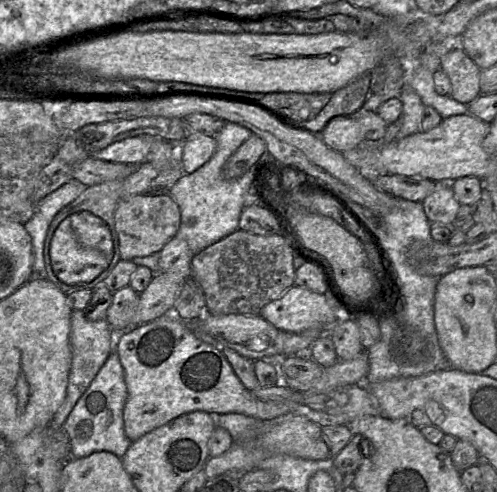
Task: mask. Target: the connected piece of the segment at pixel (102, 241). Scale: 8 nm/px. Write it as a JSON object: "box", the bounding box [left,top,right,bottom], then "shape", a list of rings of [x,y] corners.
{"box":[50,211,113,286],"shape":[[[80,211],[65,218],[56,228],[50,243],[50,262],[55,276],[74,286],[90,282],[109,265],[113,256],[113,235],[95,215]]]}

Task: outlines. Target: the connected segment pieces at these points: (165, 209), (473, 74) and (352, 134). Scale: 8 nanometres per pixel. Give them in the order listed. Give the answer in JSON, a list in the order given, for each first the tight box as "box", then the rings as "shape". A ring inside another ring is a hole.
[{"box":[114,191,180,261],"shape":[[[168,191],[140,194],[120,199],[114,213],[114,228],[117,233],[120,259],[131,261],[161,251],[180,227],[180,209]]]},{"box":[440,45,481,105],"shape":[[[454,45],[442,57],[440,70],[449,77],[451,97],[458,102],[468,105],[481,95],[481,69],[459,45]]]},{"box":[319,116,362,152],"shape":[[[337,116],[319,133],[321,140],[330,148],[345,152],[362,142],[360,124],[355,116]]]}]

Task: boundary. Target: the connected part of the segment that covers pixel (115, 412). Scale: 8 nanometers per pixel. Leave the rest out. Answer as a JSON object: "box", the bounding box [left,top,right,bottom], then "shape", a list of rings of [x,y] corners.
{"box":[63,350,132,458],"shape":[[[114,350],[63,424],[63,430],[70,439],[71,458],[86,457],[97,451],[108,451],[120,458],[125,454],[132,442],[125,435],[123,423],[123,409],[127,396],[124,370]]]}

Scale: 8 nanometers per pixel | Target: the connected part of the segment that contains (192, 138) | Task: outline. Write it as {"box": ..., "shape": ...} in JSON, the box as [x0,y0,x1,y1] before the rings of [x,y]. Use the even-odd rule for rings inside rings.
{"box":[181,132,217,174],"shape":[[[200,132],[191,133],[181,144],[181,162],[184,173],[191,174],[203,166],[217,147],[213,136]]]}

